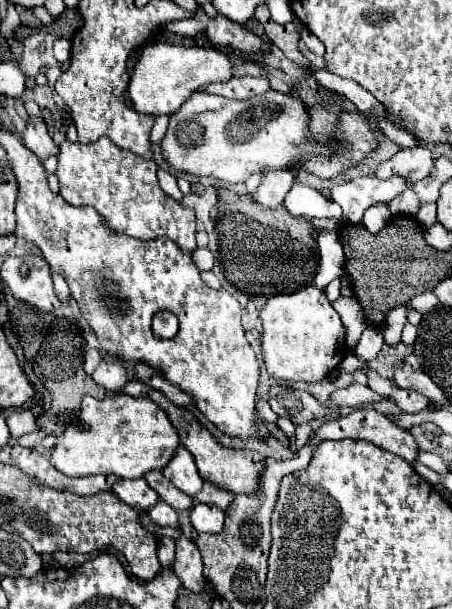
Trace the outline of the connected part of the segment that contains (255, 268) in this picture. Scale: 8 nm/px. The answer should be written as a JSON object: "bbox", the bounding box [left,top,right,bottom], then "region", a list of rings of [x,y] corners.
{"bbox":[210,188,318,296],"region":[[[218,188],[218,204],[214,228],[210,232],[210,250],[214,254],[212,272],[220,280],[228,280],[234,288],[250,296],[276,296],[296,292],[314,284],[318,270],[316,228],[310,220],[294,218],[284,206],[266,210],[250,196],[234,194]]]}

